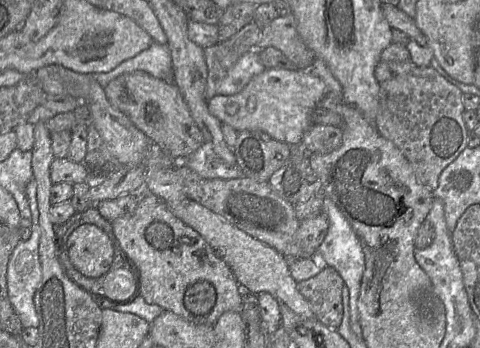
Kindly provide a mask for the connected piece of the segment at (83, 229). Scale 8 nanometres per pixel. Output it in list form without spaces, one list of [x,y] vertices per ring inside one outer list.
[[[85,223],[69,235],[67,254],[72,265],[82,275],[99,278],[112,266],[114,244],[98,226]]]

